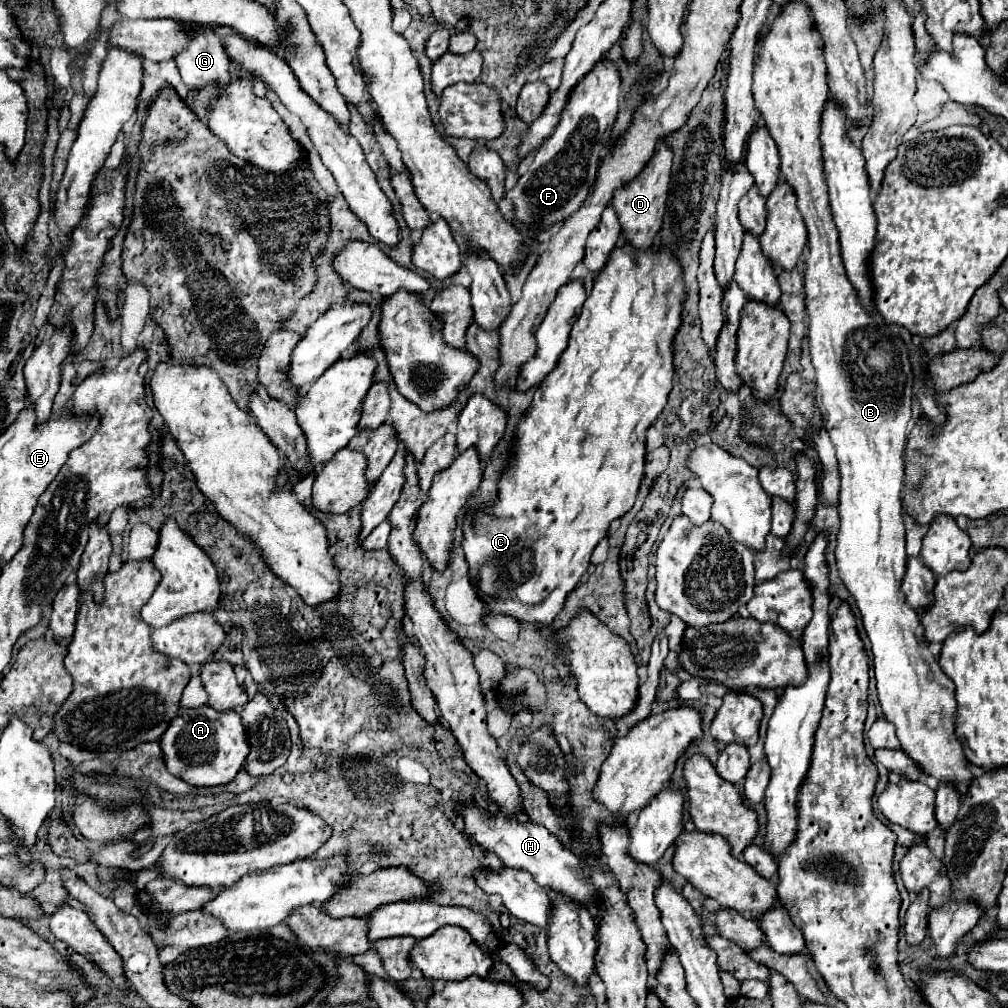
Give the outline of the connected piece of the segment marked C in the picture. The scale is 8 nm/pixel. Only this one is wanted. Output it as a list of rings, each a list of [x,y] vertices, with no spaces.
[[[629,243],[613,249],[609,261],[597,273],[589,297],[585,293],[585,285],[583,285],[581,279],[569,279],[569,283],[559,289],[555,301],[551,303],[551,307],[547,311],[547,317],[543,319],[543,323],[539,325],[539,329],[535,333],[535,337],[537,337],[535,359],[527,361],[521,367],[521,379],[517,381],[517,391],[527,391],[527,389],[539,385],[545,379],[539,385],[531,407],[523,413],[523,417],[519,421],[517,439],[515,439],[515,457],[509,461],[509,467],[503,471],[503,477],[499,481],[499,497],[497,497],[495,505],[489,507],[487,511],[477,511],[475,517],[473,517],[475,527],[465,527],[465,531],[463,531],[463,535],[465,535],[463,551],[465,551],[467,563],[471,567],[471,583],[477,591],[479,599],[491,611],[511,615],[519,621],[533,621],[533,623],[539,623],[539,625],[551,625],[553,617],[563,609],[561,605],[565,603],[567,593],[571,589],[575,589],[581,575],[587,571],[591,551],[607,535],[609,523],[619,519],[621,515],[625,515],[633,507],[635,495],[637,495],[639,485],[645,477],[645,441],[647,441],[645,433],[651,427],[651,423],[655,421],[655,417],[667,405],[667,397],[673,389],[673,375],[675,375],[675,369],[673,369],[673,337],[677,335],[677,329],[681,327],[681,305],[685,305],[685,283],[683,283],[683,277],[681,277],[681,265],[677,265],[677,261],[673,261],[673,253],[669,253],[669,249],[653,249],[653,247],[633,249]]]

